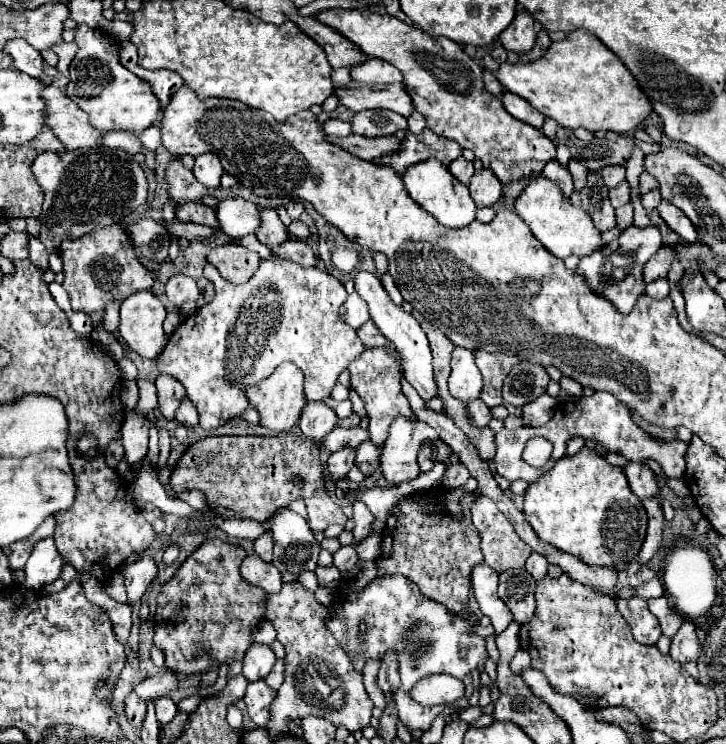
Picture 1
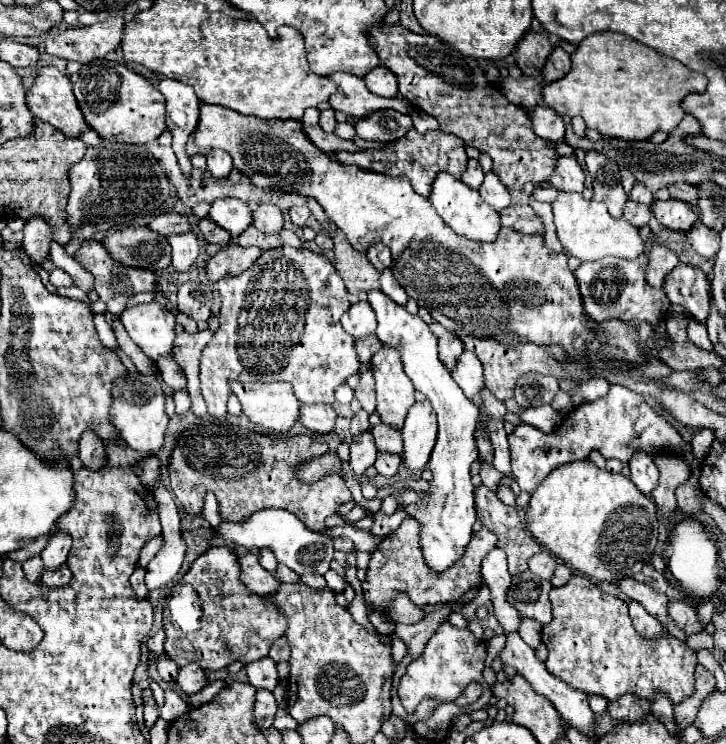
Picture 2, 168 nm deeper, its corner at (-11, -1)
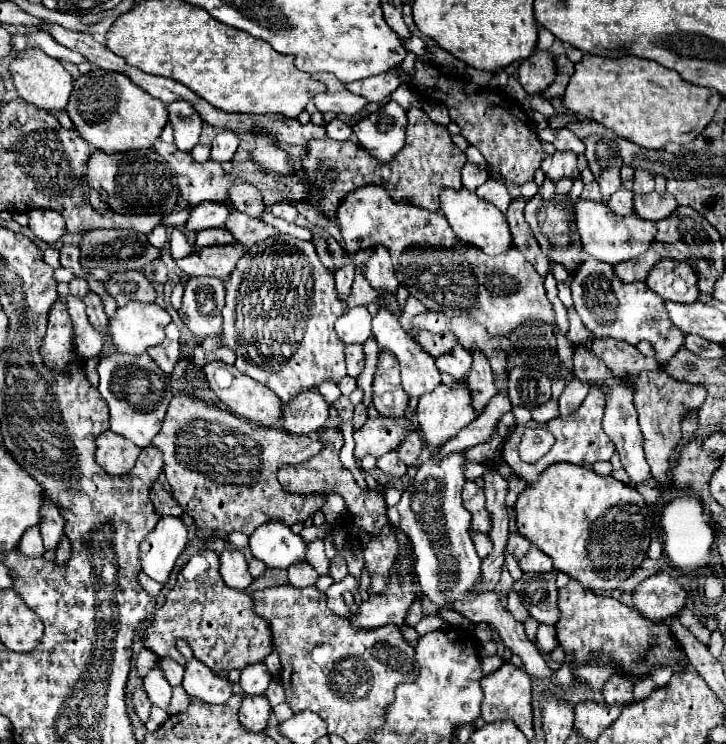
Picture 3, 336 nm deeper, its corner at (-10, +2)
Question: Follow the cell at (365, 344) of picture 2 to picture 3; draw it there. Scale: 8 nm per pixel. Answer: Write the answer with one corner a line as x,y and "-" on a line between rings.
359,344
345,346
345,362
347,362
347,376
357,378
363,370
363,364
365,364
363,346
359,346

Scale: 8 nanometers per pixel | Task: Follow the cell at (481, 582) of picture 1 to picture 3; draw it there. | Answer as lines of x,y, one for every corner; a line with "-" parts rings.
471,532
471,540
475,544
475,550
479,554
479,558
487,558
487,554
491,554
491,538
487,534
481,532

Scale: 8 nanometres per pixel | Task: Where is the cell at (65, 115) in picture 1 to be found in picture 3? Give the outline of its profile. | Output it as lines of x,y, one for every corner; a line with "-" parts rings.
27,48
11,60
9,72
13,76
13,84
17,88
17,94
23,100
27,100
27,102
31,102
43,110
65,110
69,94
73,90
73,78
61,66
59,60
47,56
41,48

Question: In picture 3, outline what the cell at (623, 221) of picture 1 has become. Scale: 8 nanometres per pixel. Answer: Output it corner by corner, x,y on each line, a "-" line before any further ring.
619,188
615,194
611,194
607,206
615,212
615,214
633,214
631,210
631,198
633,198
633,192
625,190
625,188

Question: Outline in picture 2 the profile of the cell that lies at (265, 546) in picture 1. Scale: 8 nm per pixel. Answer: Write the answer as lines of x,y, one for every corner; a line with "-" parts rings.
262,549
262,551
258,553
258,561
260,561
260,565
262,565
264,569
268,569
268,571
276,571
276,567
278,567
276,557
274,557
268,549

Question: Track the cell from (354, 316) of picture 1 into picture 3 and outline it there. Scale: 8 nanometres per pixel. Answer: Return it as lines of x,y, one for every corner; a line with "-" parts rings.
365,306
347,308
335,322
335,332
343,344
363,344
371,336
371,314

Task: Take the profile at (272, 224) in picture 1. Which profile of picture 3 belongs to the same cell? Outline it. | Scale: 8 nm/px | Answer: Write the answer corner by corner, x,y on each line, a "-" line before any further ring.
235,182
229,188
229,202
233,204
233,208
249,214
253,218
257,218
259,214
265,212
265,206
261,200
263,200
261,192
249,182

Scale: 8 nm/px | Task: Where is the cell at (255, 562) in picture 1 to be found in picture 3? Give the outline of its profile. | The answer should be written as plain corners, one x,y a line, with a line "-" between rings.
227,548
221,552
219,556
219,562
221,562
221,576
225,580
225,584
229,588
235,588
235,590
245,590
253,578
247,570
247,562
245,562
245,556
243,552
239,552
237,548

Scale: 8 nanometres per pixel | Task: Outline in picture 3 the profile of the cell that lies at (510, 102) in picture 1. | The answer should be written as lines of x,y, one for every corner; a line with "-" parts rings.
545,128
539,132
539,136
547,142
551,142
557,150
571,150
575,154
585,154
585,144
569,128
561,128
561,130

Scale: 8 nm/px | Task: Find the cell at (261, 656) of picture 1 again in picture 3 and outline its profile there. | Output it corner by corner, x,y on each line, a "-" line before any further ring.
259,662
255,666
247,666
247,670
241,672
239,686
245,696
261,696
267,690
269,680
271,680
271,676
267,672
267,666
263,662

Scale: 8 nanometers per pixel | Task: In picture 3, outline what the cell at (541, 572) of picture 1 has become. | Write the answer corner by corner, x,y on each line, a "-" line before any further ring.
531,546
529,552
519,560
519,568
523,572
537,572
537,574
539,572
551,572
553,562
551,562
551,558
547,558
547,554
543,554
535,546

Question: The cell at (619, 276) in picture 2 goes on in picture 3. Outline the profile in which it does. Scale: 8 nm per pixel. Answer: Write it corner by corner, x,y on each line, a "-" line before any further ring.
587,260
579,270
575,272
575,278
571,282
573,302
575,310
579,312
583,324
587,330
595,334
595,338
613,338
627,344
637,344
641,340
651,342
655,350
655,358
665,364
673,358
673,354
683,346
685,334
667,318
665,300
655,296
653,290
647,290
647,284
643,282
631,282
623,284
613,274
613,266
599,262
599,260

